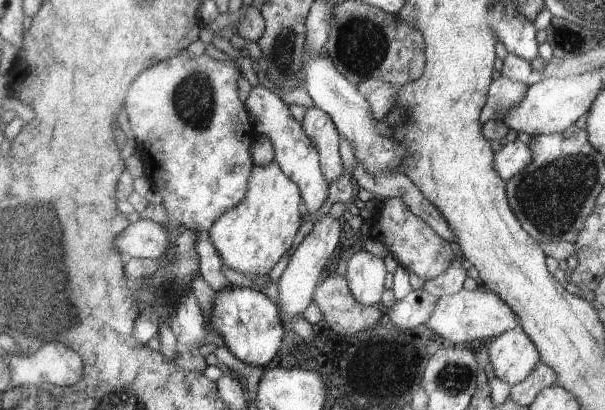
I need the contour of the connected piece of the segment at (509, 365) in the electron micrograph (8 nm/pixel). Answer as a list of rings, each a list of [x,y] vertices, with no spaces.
[[[522,328],[492,340],[487,351],[496,379],[515,385],[535,370],[542,357],[532,341]]]

